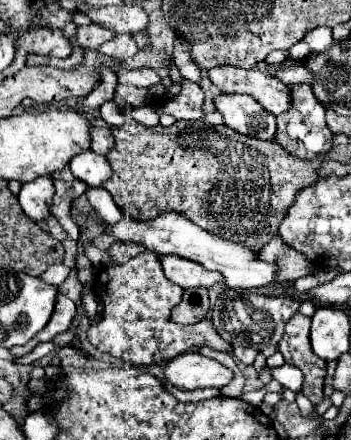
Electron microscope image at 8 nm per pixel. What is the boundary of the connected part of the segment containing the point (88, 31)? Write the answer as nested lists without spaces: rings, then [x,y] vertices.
[[[87,24],[87,26],[79,26],[77,32],[77,42],[79,46],[87,48],[87,50],[99,50],[99,46],[107,40],[111,40],[115,36],[115,32],[111,32],[105,26],[99,24]]]

